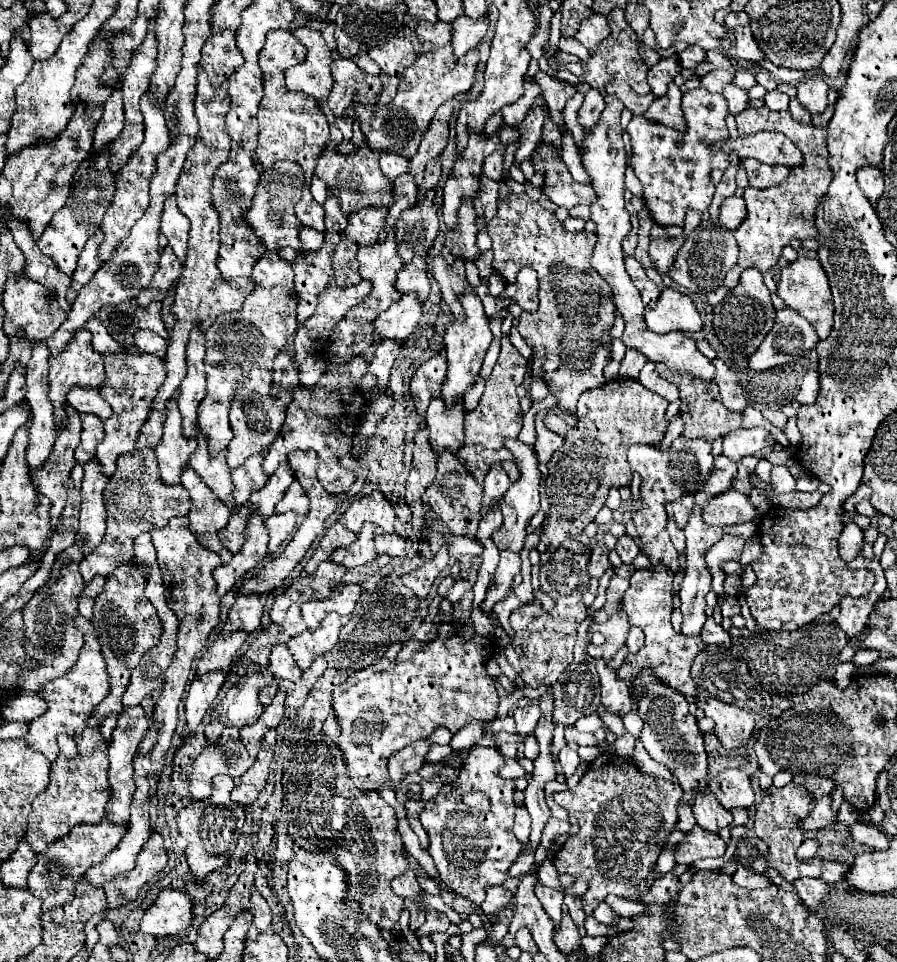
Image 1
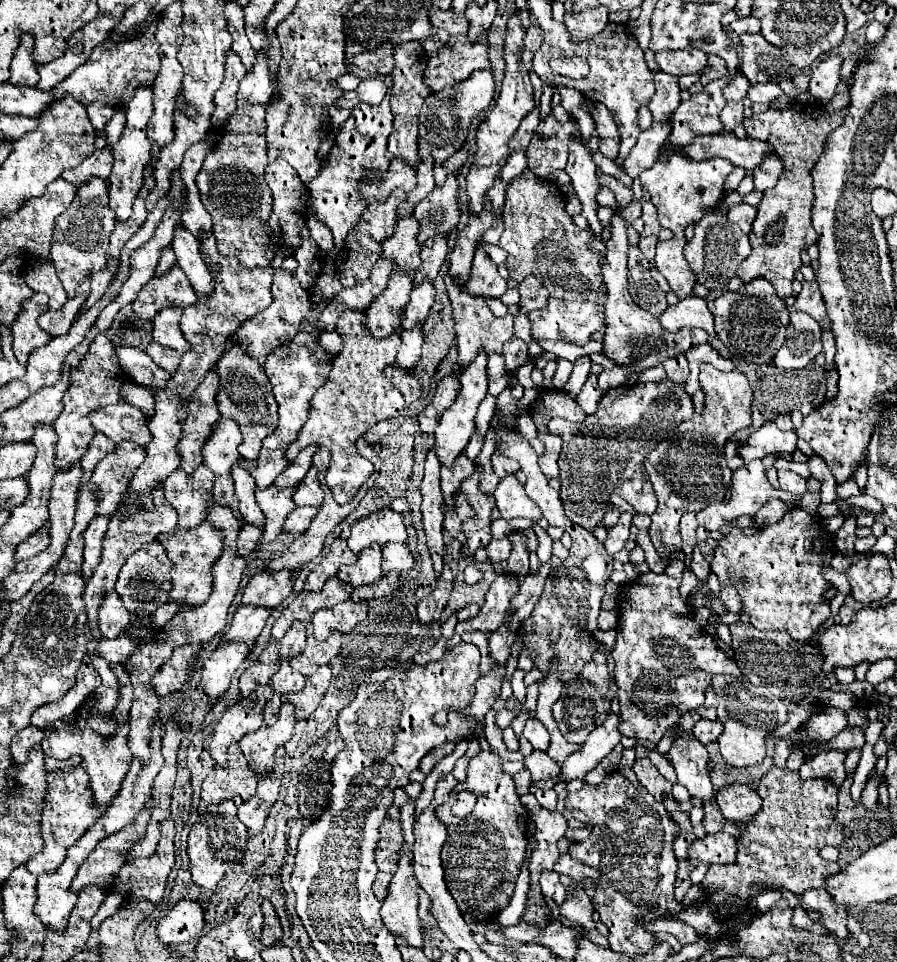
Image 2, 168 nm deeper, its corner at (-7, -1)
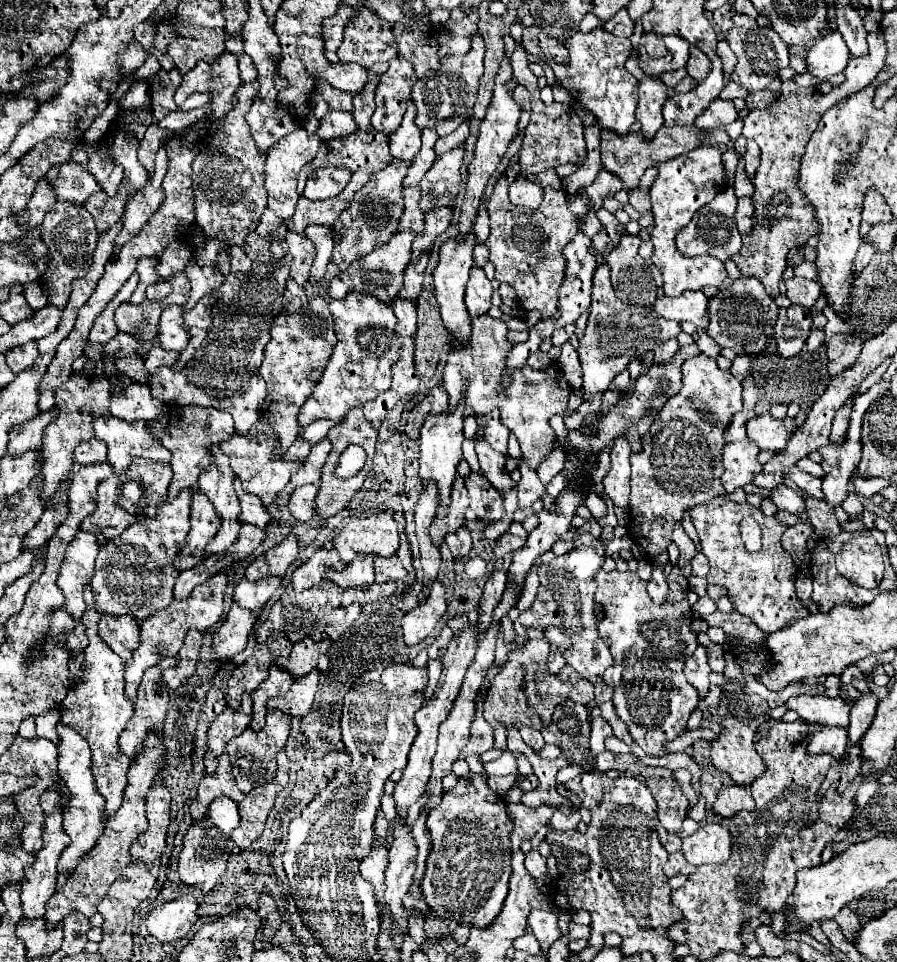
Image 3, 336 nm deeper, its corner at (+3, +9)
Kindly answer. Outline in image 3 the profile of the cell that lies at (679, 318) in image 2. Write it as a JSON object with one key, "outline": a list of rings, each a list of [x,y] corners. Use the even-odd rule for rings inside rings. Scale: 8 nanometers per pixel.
{"outline":[[[685,292],[679,298],[663,296],[653,304],[653,310],[663,316],[665,320],[675,322],[691,322],[699,328],[709,326],[709,314],[707,314],[707,302],[709,298],[703,292]]]}

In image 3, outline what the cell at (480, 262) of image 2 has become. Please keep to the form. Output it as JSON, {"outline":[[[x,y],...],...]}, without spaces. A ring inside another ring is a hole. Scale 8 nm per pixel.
{"outline":[[[473,268],[469,284],[467,284],[467,294],[465,294],[465,304],[467,304],[469,316],[475,318],[481,314],[487,314],[491,308],[491,296],[493,296],[493,288],[491,288],[491,282],[487,280],[483,268]]]}

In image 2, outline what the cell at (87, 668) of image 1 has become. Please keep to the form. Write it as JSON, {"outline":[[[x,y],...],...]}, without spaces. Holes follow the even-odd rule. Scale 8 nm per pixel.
{"outline":[[[111,664],[113,672],[119,678],[119,708],[115,708],[115,716],[119,716],[119,720],[123,720],[123,724],[119,724],[119,732],[115,732],[115,736],[111,736],[111,740],[103,740],[103,736],[99,736],[97,732],[91,732],[91,728],[87,728],[87,706],[81,704],[77,708],[77,712],[73,712],[71,716],[67,716],[65,720],[57,720],[53,722],[49,728],[43,730],[43,742],[41,748],[47,756],[55,758],[55,760],[67,760],[73,754],[81,754],[83,762],[81,766],[87,770],[89,780],[91,780],[91,790],[93,790],[93,800],[95,804],[105,810],[107,804],[113,800],[113,796],[119,792],[121,782],[127,774],[127,768],[131,766],[133,754],[127,746],[127,732],[129,732],[129,706],[133,700],[133,688],[129,682],[129,676],[125,674],[125,670],[117,664]]]}

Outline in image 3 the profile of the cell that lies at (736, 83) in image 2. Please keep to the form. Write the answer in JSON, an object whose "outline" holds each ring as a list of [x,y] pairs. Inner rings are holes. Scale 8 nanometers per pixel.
{"outline":[[[729,82],[729,84],[723,88],[721,98],[723,98],[723,100],[735,100],[735,98],[747,98],[747,94],[749,94],[749,92],[747,92],[741,84]]]}

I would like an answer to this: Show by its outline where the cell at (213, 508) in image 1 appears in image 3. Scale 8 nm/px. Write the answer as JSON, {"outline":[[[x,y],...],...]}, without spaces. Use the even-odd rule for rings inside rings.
{"outline":[[[223,572],[211,576],[205,584],[195,586],[193,592],[189,594],[187,600],[173,600],[165,610],[159,610],[157,614],[149,616],[141,624],[141,642],[139,648],[135,650],[133,658],[125,662],[125,692],[131,700],[135,700],[137,688],[141,684],[143,672],[163,660],[163,656],[175,656],[181,650],[181,642],[185,640],[187,630],[197,628],[197,630],[207,630],[213,624],[217,624],[223,616],[223,592],[227,586],[227,578]]]}

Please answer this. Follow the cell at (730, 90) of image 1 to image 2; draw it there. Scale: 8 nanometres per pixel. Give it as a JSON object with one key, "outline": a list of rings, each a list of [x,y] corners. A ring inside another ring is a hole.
{"outline":[[[727,102],[727,106],[721,110],[721,122],[725,124],[727,132],[731,132],[737,124],[741,124],[743,122],[743,104]]]}

